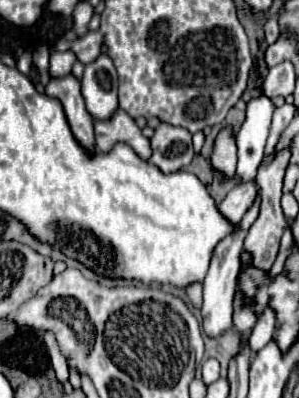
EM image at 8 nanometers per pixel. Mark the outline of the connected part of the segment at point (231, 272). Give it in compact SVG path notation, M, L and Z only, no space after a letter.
M260 194L254 200L252 208L248 208L244 218L236 224L236 230L232 234L228 234L224 240L220 240L214 254L212 254L210 270L204 278L204 304L202 304L202 326L204 326L204 332L208 336L220 336L228 328L232 328L232 298L234 298L236 280L238 280L238 274L240 274L242 244L244 244L244 238L246 238L252 222L256 222L258 212L260 212Z

